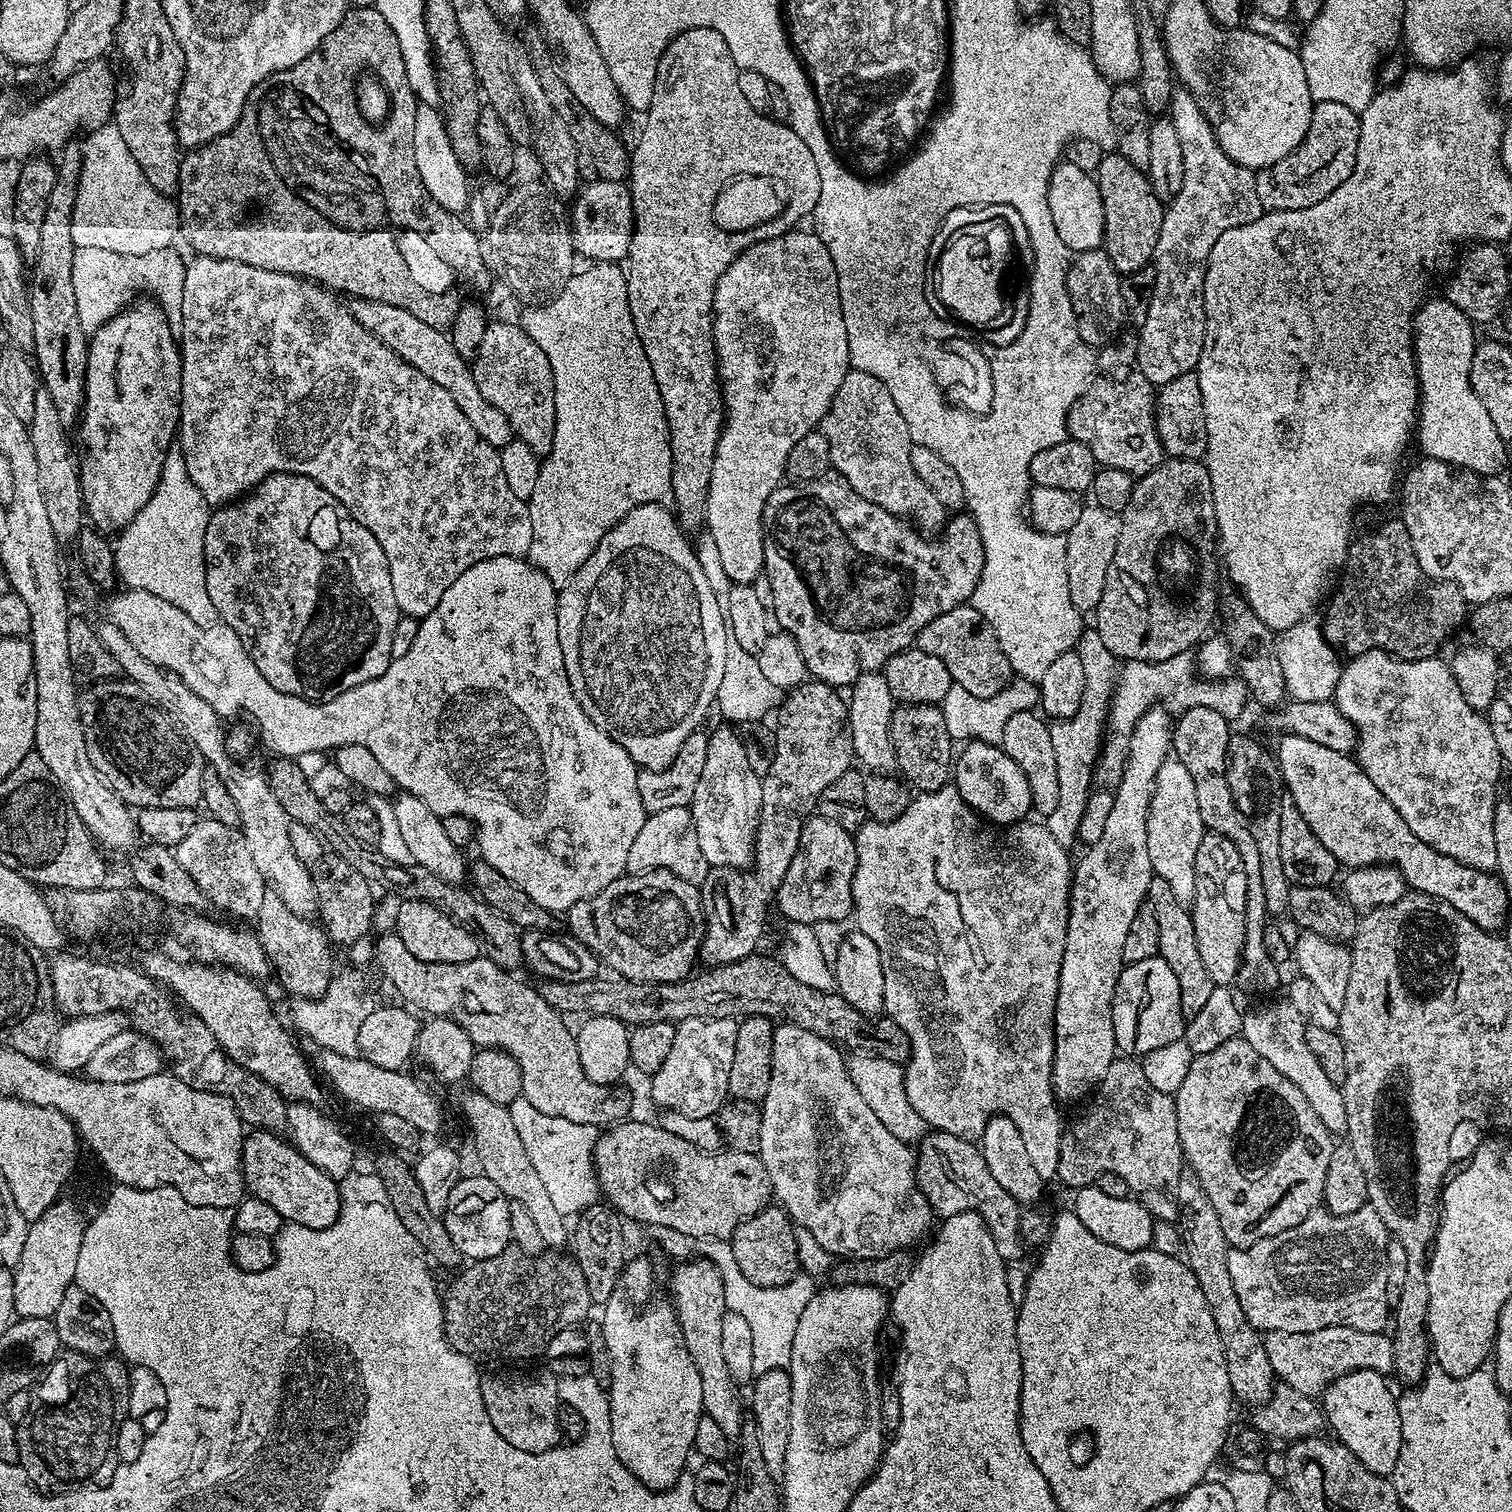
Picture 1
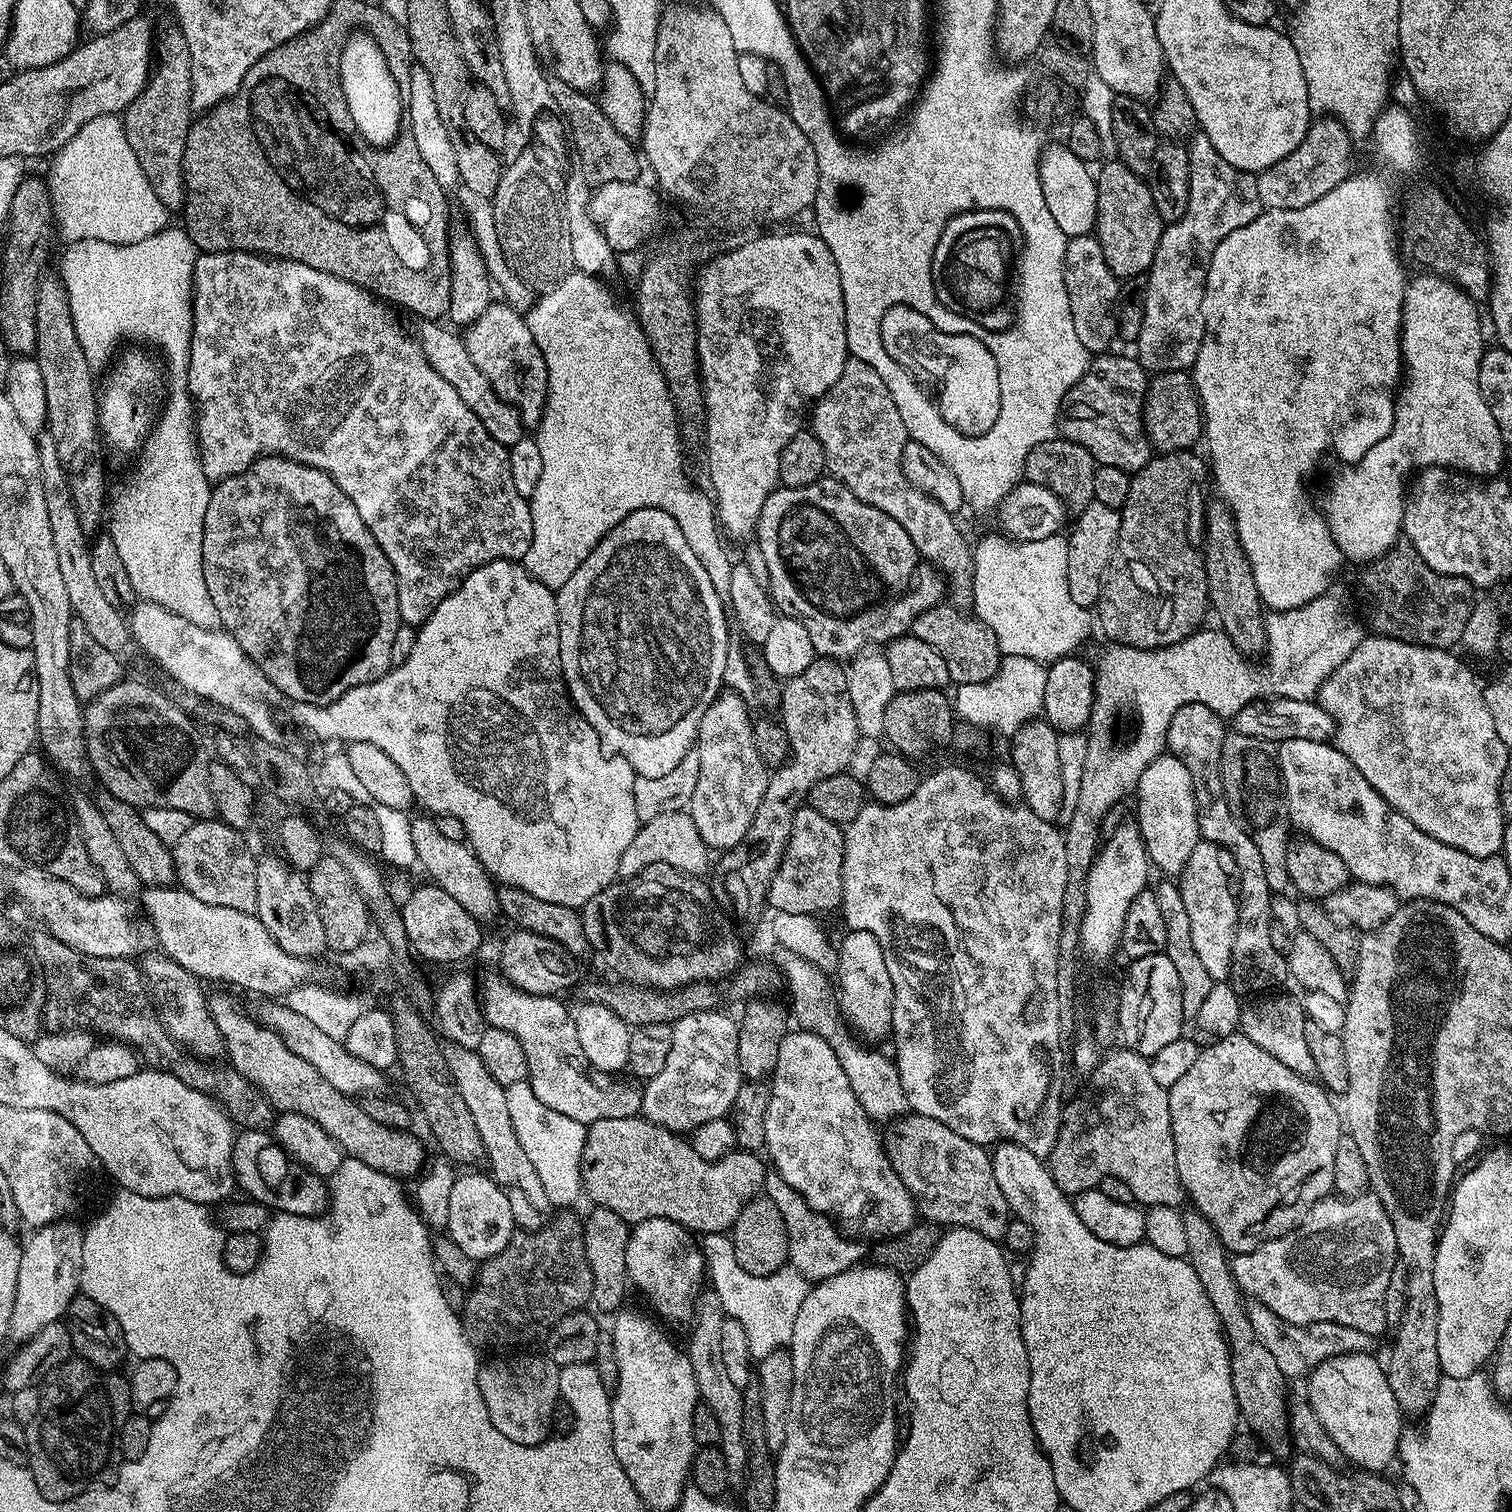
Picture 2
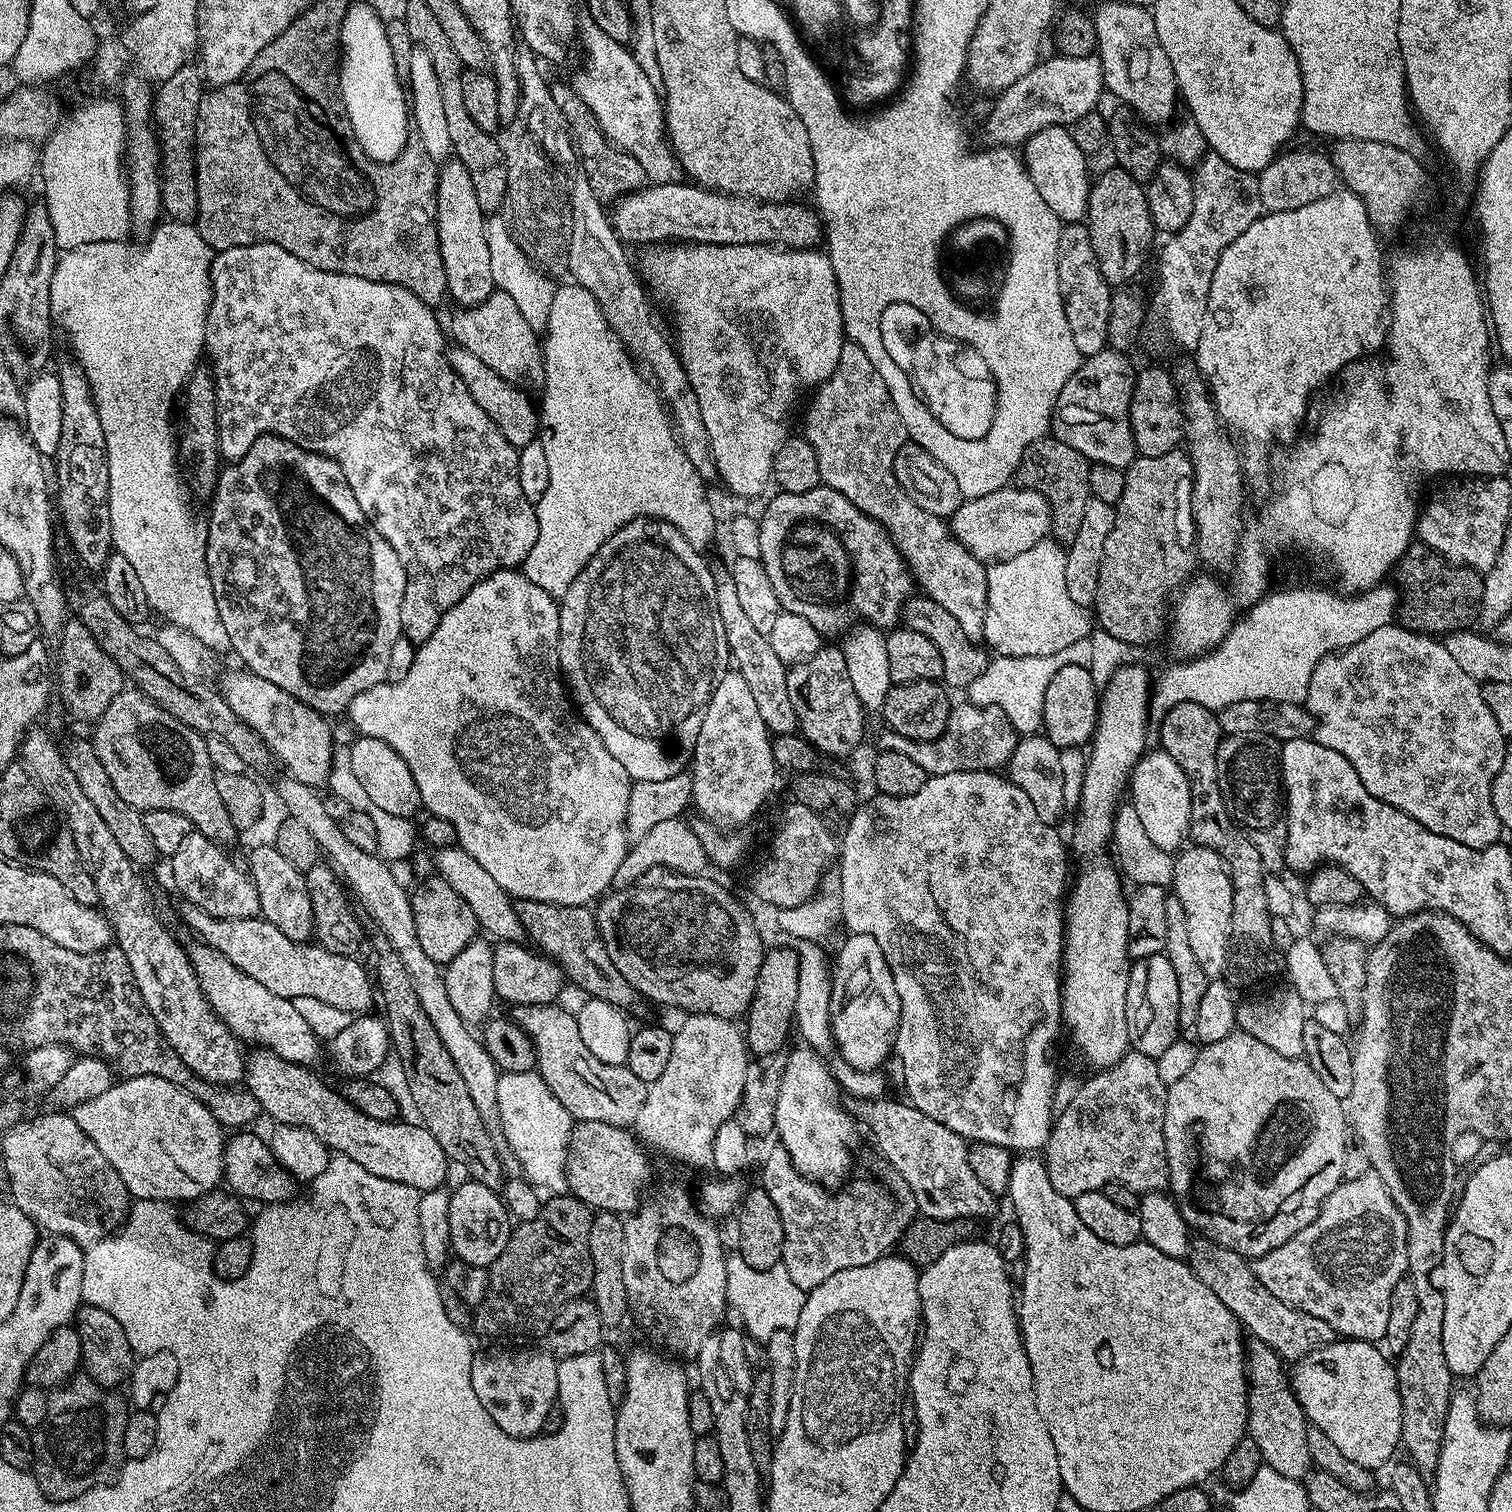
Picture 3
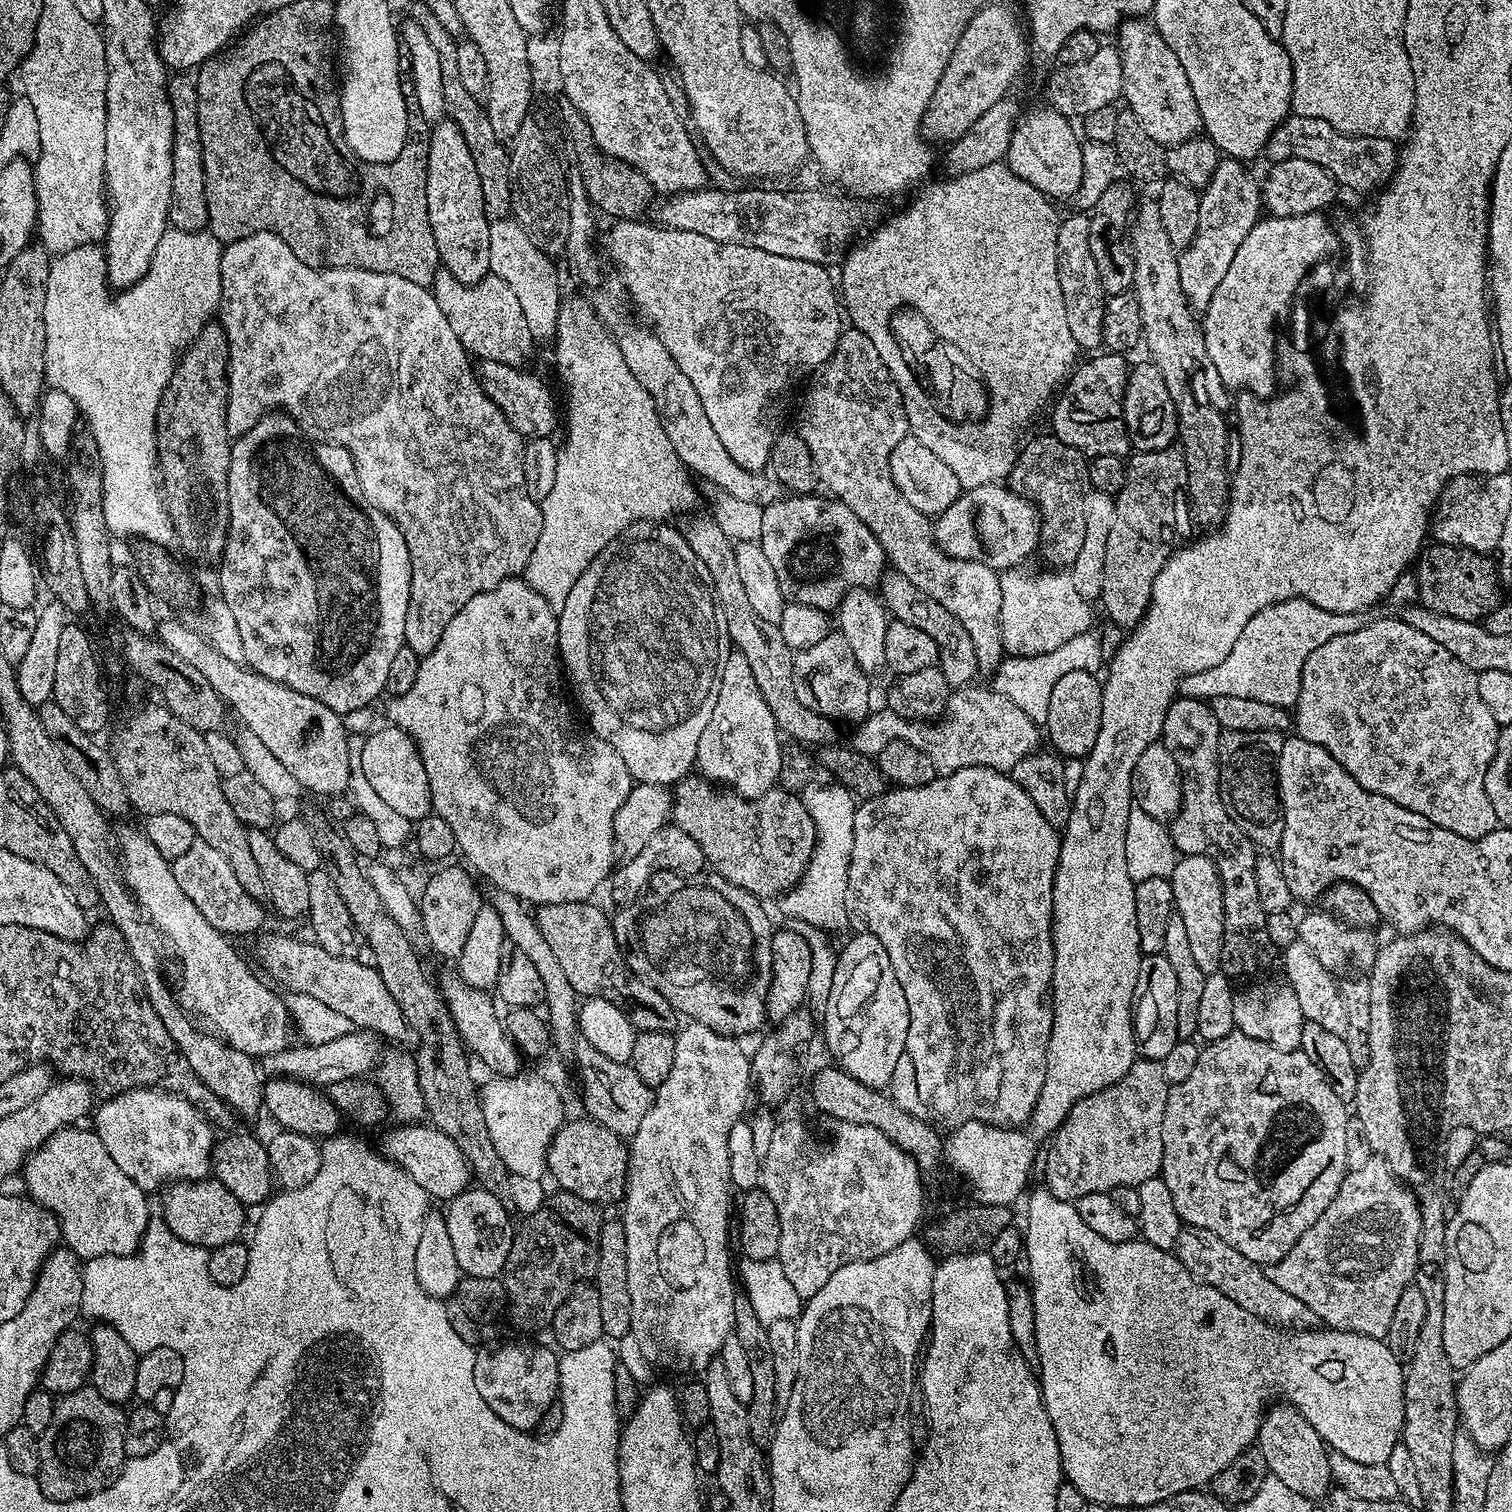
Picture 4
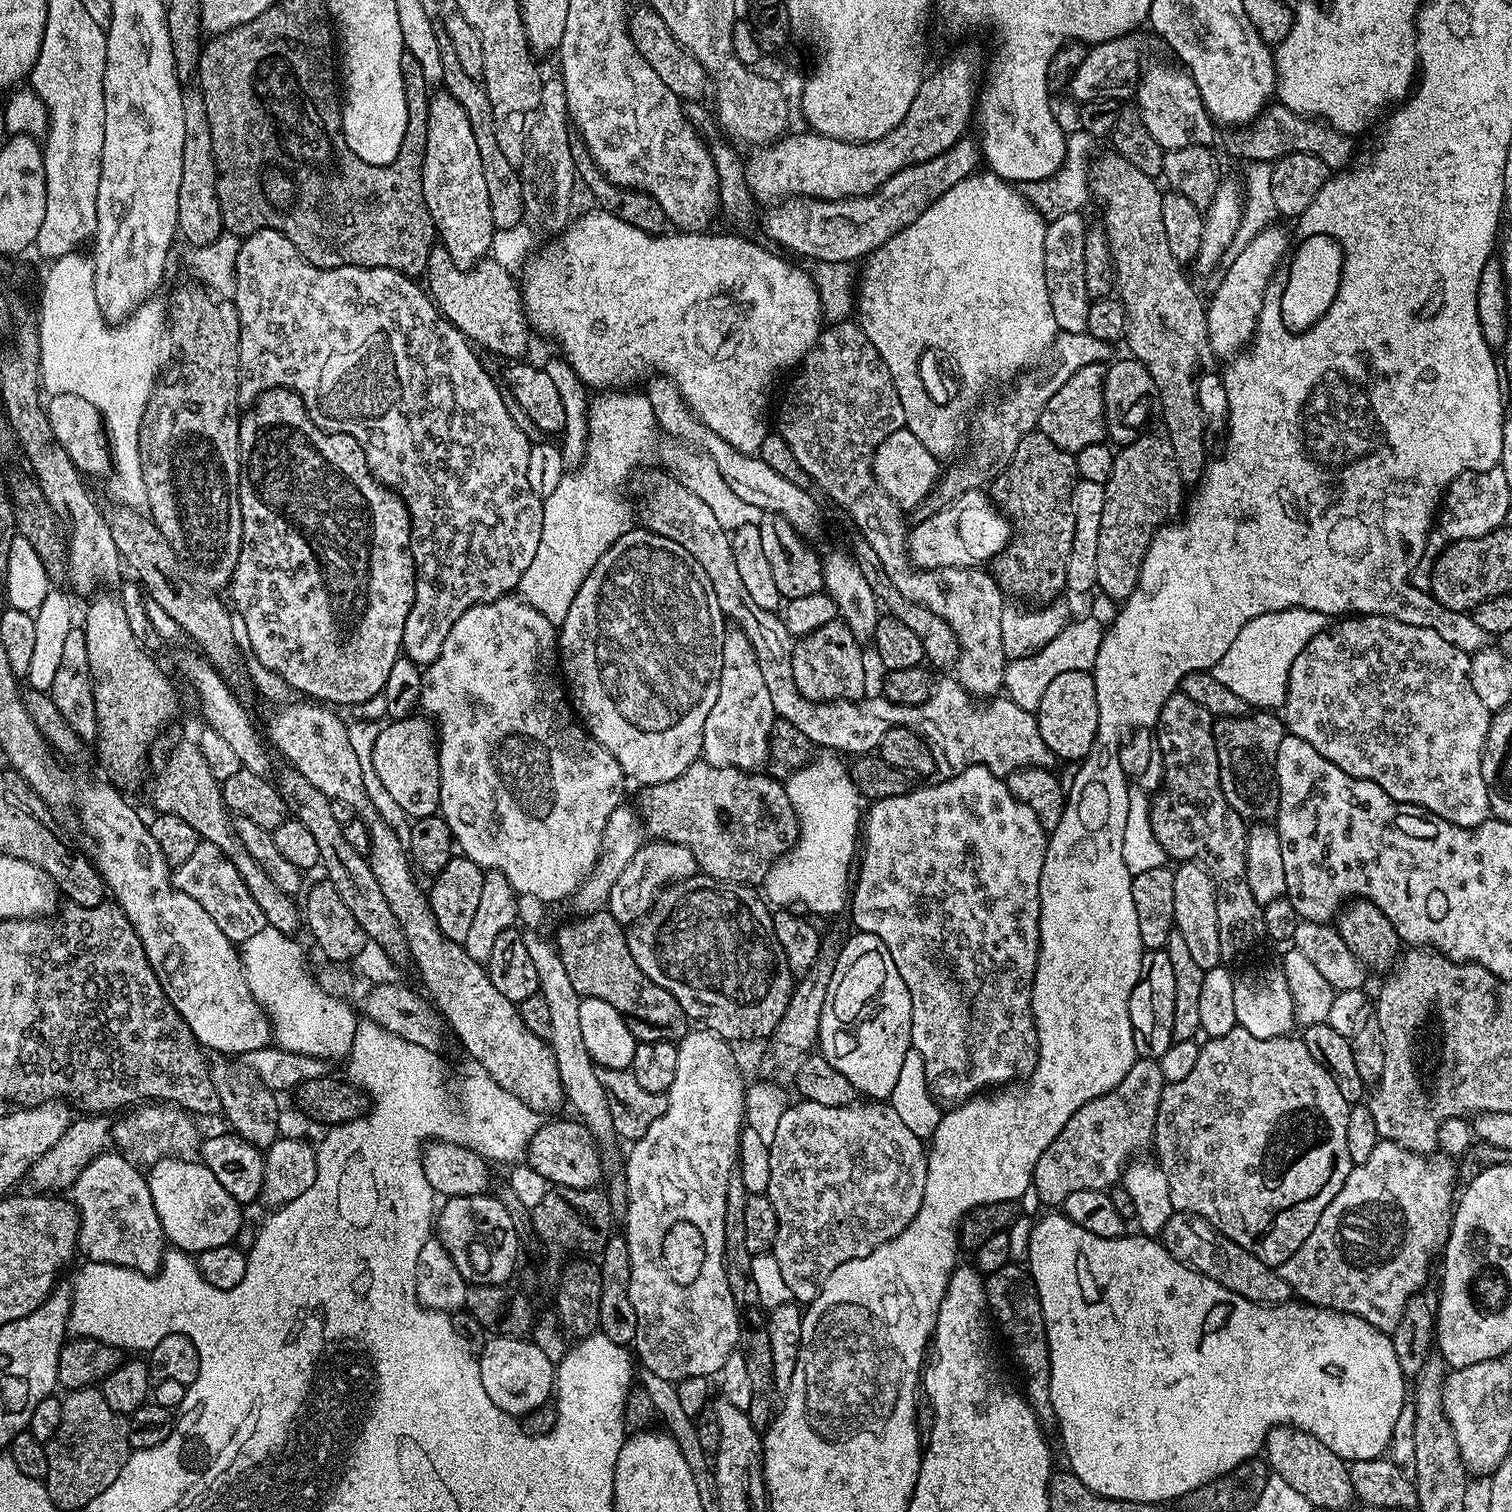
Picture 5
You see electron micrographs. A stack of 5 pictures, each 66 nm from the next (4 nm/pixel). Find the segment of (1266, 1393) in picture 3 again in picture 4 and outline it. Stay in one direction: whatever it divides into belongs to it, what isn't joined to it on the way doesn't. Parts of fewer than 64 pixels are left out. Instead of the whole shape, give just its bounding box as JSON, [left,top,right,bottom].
[1255,1402,1333,1502]

